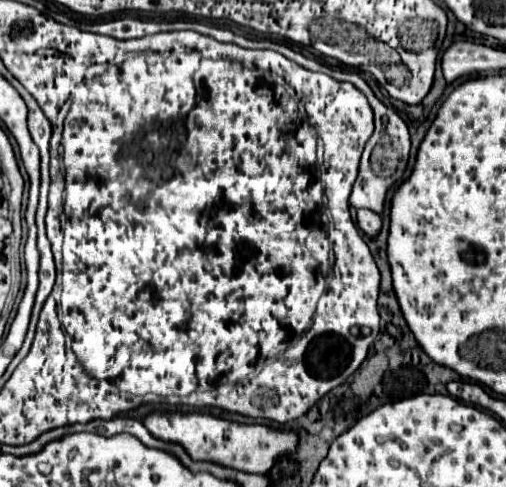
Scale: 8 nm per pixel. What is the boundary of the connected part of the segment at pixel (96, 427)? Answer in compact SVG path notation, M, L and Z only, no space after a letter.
M115 416L115 418L109 418L109 420L93 420L89 424L73 424L73 426L67 426L67 430L71 430L71 432L95 432L95 434L105 434L105 436L115 436L115 434L127 432L127 434L133 434L135 438L139 438L149 448L161 448L161 450L167 450L167 452L179 456L179 460L187 468L201 470L201 468L197 468L199 462L193 462L191 456L185 452L185 448L181 448L179 444L165 442L165 440L151 436L149 430L139 420L135 420L131 416Z

